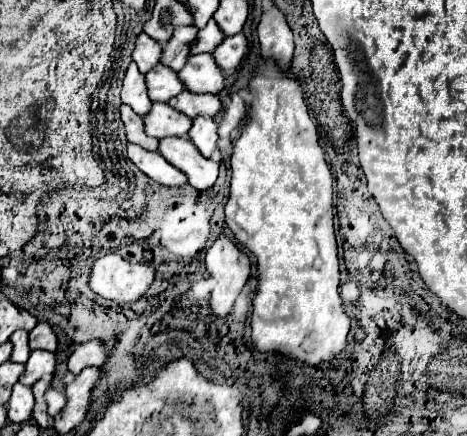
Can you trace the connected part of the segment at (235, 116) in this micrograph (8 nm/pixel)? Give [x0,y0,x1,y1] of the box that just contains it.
[219,93,247,137]

